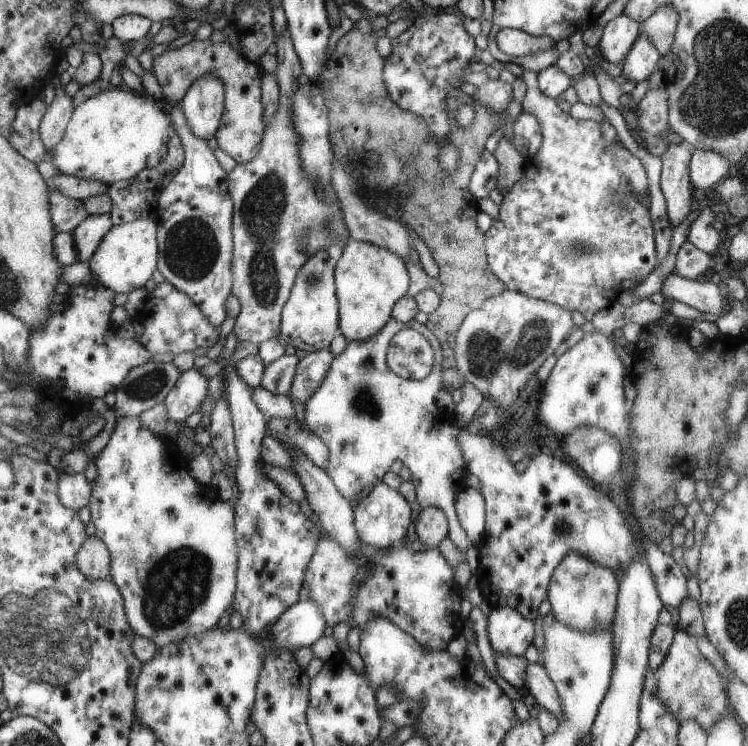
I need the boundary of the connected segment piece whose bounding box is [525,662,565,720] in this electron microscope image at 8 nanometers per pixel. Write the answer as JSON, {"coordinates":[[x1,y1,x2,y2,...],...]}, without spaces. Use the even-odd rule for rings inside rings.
{"coordinates":[[529,662,527,670,527,685,525,689,536,699,537,706,552,712,558,720,565,713,565,707,562,706,562,700,558,696,557,687,550,680,548,671,539,663]]}

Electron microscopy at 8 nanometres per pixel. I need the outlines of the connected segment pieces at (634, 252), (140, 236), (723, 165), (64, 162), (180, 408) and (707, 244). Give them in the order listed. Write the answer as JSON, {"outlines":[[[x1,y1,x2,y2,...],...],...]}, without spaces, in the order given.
{"outlines":[[[539,86,527,87,527,92,521,101,522,111,532,114,538,120,542,132,542,142,538,152,526,159,524,176,512,186,512,190,508,194,503,196,503,201,499,204,498,218,492,220,492,225,484,234,487,263,492,272,504,282,508,289,520,291,520,294,527,294,530,298,545,300,558,306,566,306,568,310,575,310,582,320,591,321,596,313,612,306,612,298,616,298,616,294,620,292,620,282,624,283,626,278,631,278,631,280,645,279,650,272,650,212,648,212,646,204,640,204,638,200,634,200,634,196,630,196,634,192,636,194,642,192,642,202,650,202,648,194,646,194,648,178,646,178,642,162,629,153,628,149,618,144,607,144,600,130,599,122,576,119,573,115,563,112,558,107,557,99,546,96]],[[152,218,148,220,132,220,132,222,112,225,108,234,102,238,98,250,90,258,89,264,97,283,109,287,117,293,130,294,142,288,148,280,152,280,152,272,157,269,158,244,156,244,156,224]],[[694,150,689,167,691,185,696,193,701,194,708,193,726,175,732,168,732,162,724,156,720,158,716,152]],[[112,86,110,89,96,92,74,108,62,142,54,147,54,154,51,157,48,155,47,160,52,161,60,175,96,180,109,186,141,173,147,167,146,162,150,154,158,152,163,145,168,145,175,134,173,120,165,111,162,101,150,94,131,90,127,86]],[[194,367,182,372,170,394,163,400,168,414,166,418,183,423,190,414,196,412,208,394,209,379]],[[709,204,702,209,702,214,690,225,688,230,688,240,702,250,712,255,718,250,720,244,719,228,712,226,712,222,716,220,715,207]]]}

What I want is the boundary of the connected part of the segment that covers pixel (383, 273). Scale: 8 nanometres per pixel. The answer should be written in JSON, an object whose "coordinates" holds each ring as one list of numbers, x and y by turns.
{"coordinates":[[351,238,336,268,340,330,344,338,348,342,360,342,380,333,389,324,388,314,392,316,392,307,406,294,408,284,410,278,401,255,374,243]]}

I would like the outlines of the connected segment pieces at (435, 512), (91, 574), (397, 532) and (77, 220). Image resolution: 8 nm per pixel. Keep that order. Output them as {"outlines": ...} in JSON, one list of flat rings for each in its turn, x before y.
{"outlines":[[[428,506,420,511,415,531,424,546,431,549,449,536,449,518,440,507]],[[90,532,85,544,81,546,80,552,77,553,78,570,81,570,86,578,109,578,111,558,112,555,106,544]],[[383,482,376,485,366,497,356,501,353,506,354,522,361,542,377,548,390,548,400,540,410,526,410,504,399,490,386,486]],[[49,190,52,199,52,219,58,233,72,232,89,217,85,203,70,198,58,190]]]}

